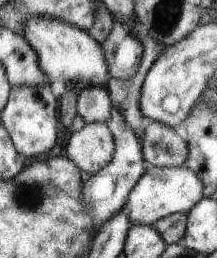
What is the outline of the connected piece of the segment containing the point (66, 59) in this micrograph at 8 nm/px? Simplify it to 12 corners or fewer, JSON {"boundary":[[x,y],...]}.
{"boundary":[[31,16],[23,36],[50,83],[105,87],[103,48],[85,30]]}

